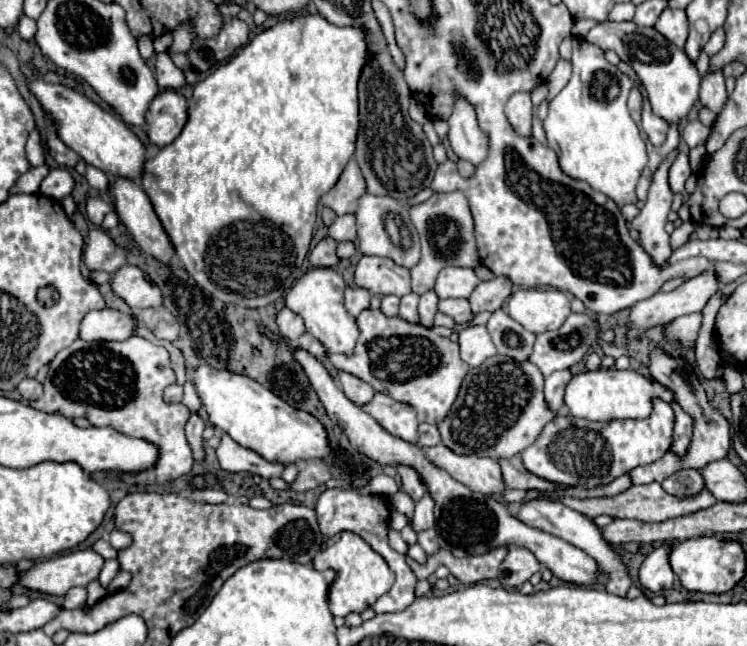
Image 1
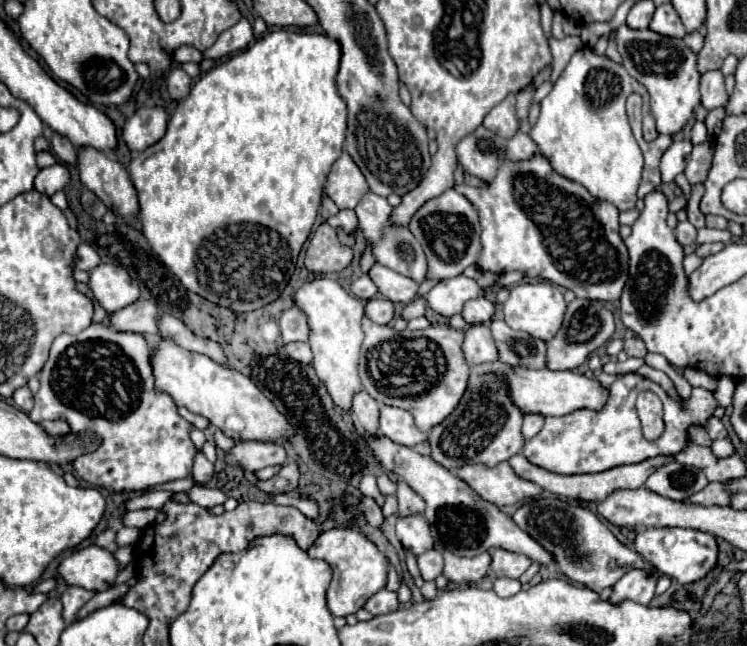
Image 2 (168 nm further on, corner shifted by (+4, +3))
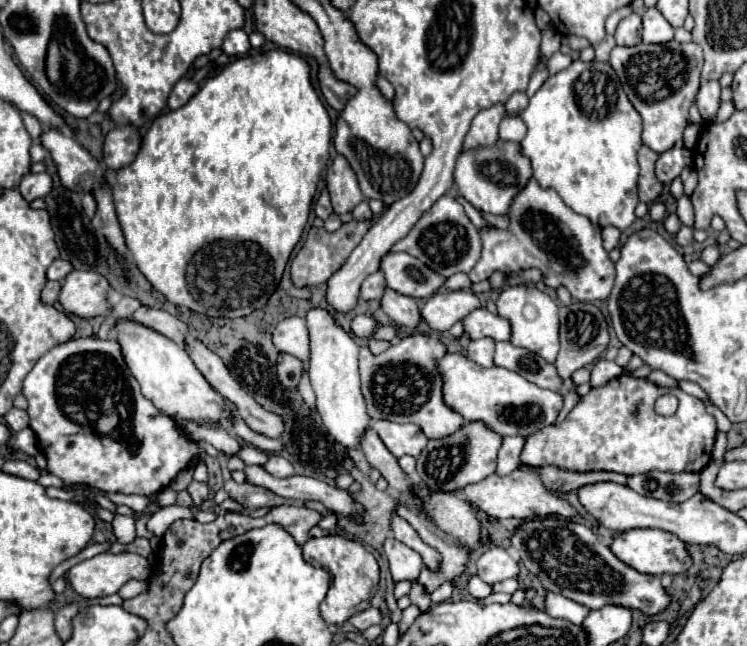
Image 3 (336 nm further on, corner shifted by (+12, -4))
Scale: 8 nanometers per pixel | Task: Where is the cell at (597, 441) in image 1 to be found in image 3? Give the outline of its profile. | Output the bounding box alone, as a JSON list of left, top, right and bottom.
[520,374,716,476]

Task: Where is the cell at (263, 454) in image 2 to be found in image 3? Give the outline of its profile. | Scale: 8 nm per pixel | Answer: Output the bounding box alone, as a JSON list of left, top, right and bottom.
[262,452,294,478]

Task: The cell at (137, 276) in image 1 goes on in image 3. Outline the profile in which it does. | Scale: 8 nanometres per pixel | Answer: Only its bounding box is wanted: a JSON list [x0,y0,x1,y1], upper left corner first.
[60,270,112,318]

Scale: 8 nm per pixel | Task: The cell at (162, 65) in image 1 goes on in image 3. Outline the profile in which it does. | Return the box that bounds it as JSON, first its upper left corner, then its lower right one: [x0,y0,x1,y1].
[168,78,198,110]

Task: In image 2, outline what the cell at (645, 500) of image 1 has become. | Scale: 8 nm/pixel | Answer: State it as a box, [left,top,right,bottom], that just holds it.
[690,483,730,505]

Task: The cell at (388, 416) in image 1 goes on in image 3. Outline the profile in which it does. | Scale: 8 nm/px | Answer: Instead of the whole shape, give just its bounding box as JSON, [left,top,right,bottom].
[370,420,428,458]

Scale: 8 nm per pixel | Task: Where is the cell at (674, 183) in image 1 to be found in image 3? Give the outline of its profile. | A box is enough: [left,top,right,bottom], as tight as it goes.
[656,148,692,184]

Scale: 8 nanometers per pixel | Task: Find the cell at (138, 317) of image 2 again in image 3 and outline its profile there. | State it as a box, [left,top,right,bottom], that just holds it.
[130,306,188,346]

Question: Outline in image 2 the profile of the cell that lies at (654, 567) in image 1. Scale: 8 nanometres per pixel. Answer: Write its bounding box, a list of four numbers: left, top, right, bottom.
[608,569,656,605]

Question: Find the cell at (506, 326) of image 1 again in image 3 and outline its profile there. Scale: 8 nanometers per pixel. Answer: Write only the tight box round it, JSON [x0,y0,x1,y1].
[494,342,562,390]

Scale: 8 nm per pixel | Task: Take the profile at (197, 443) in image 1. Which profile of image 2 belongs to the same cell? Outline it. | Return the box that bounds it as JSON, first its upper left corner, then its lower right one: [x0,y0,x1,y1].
[192,453,214,485]

